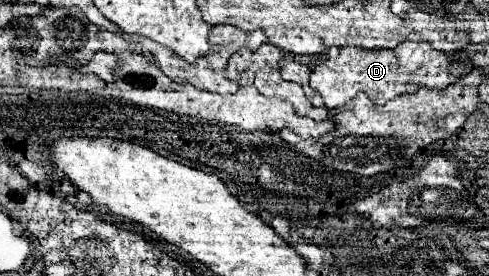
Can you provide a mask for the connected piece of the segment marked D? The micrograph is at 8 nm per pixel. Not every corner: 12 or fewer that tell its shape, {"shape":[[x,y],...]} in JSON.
{"shape":[[429,43],[343,47],[309,85],[327,109],[359,91],[377,105],[461,73]]}

